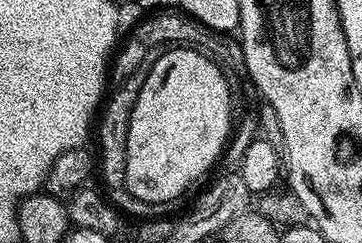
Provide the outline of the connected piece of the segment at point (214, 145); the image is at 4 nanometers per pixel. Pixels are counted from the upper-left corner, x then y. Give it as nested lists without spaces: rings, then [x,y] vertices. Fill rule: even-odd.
[[[173,45],[161,53],[157,60],[152,60],[147,81],[143,81],[135,109],[131,109],[123,184],[124,190],[150,205],[179,198],[196,179],[203,178],[212,169],[229,139],[229,122],[233,119],[233,99],[229,96],[226,72],[216,59],[188,45]]]

